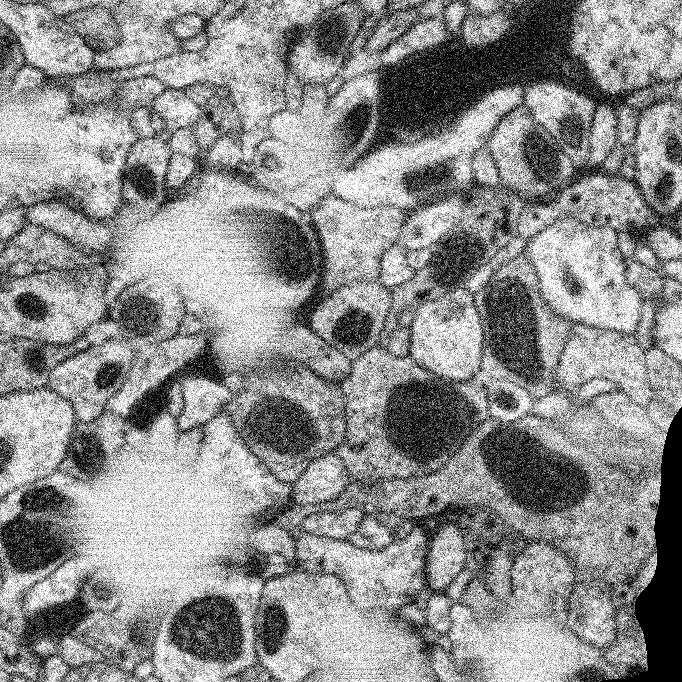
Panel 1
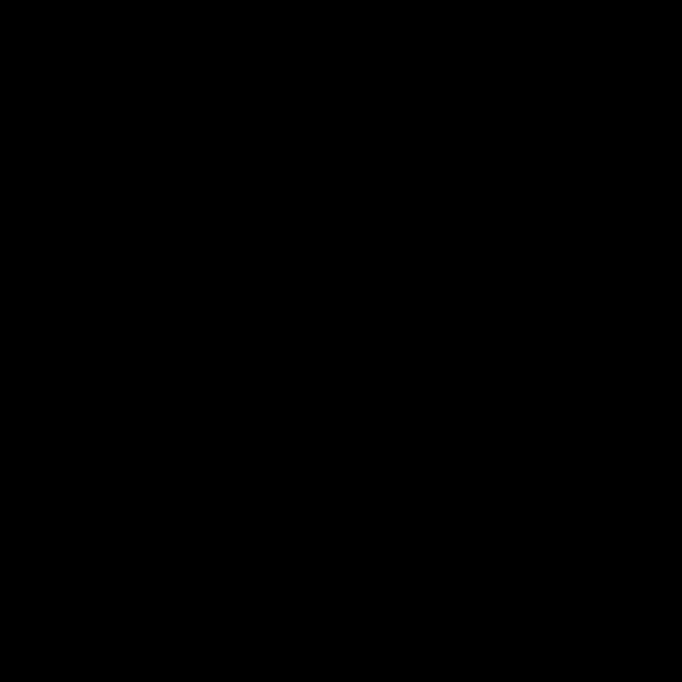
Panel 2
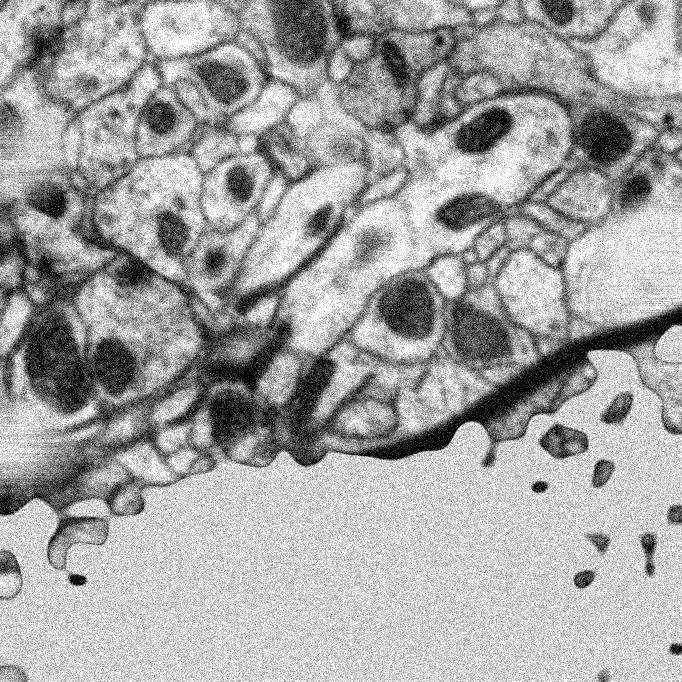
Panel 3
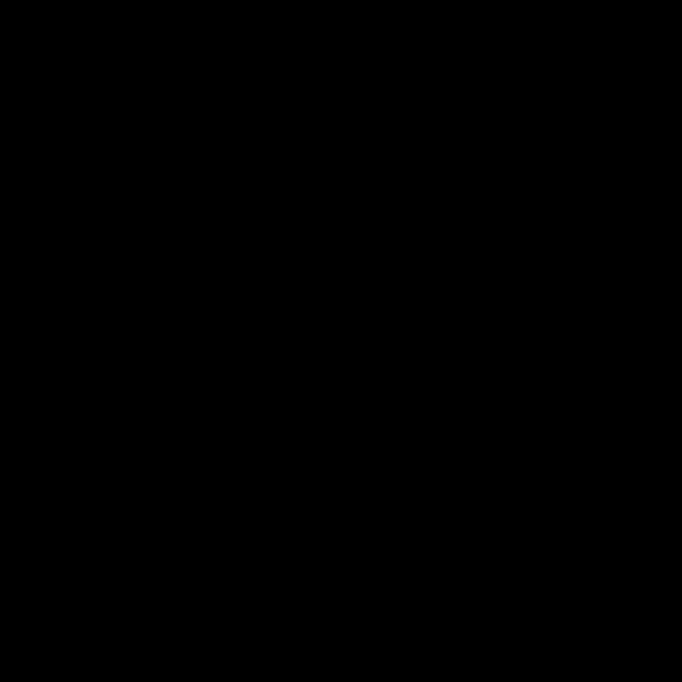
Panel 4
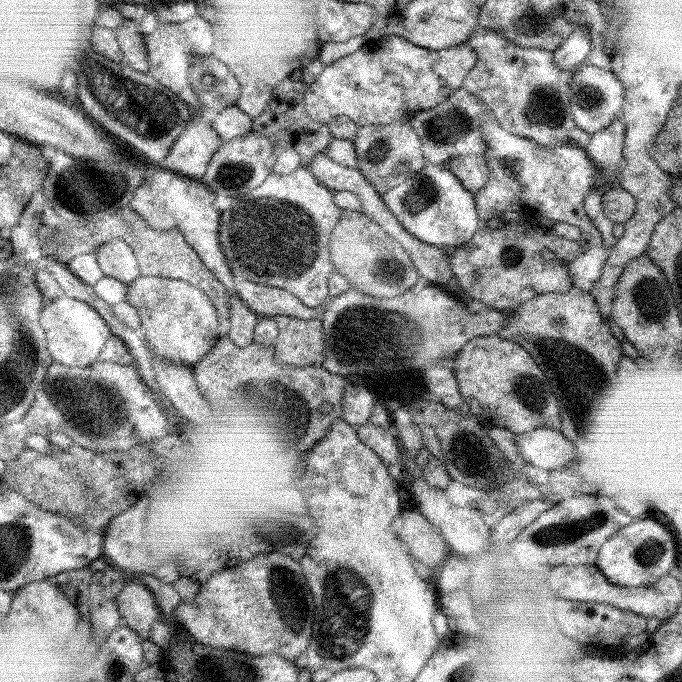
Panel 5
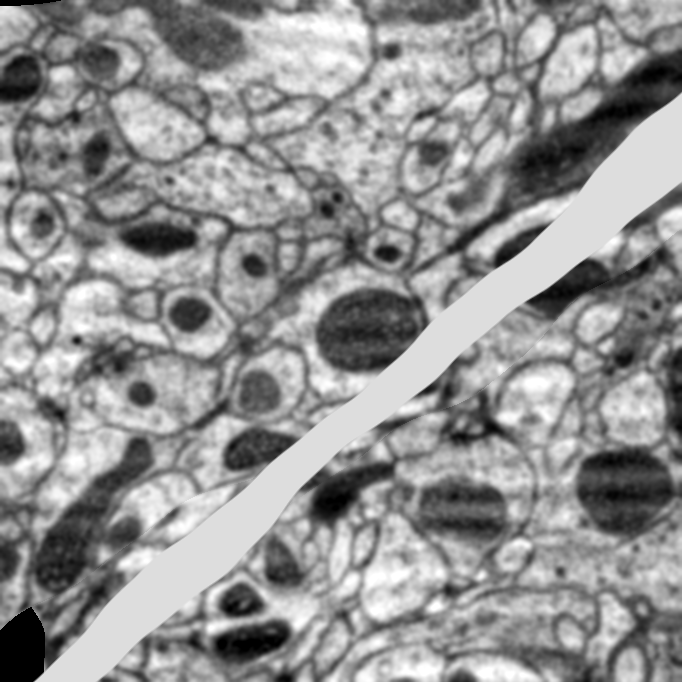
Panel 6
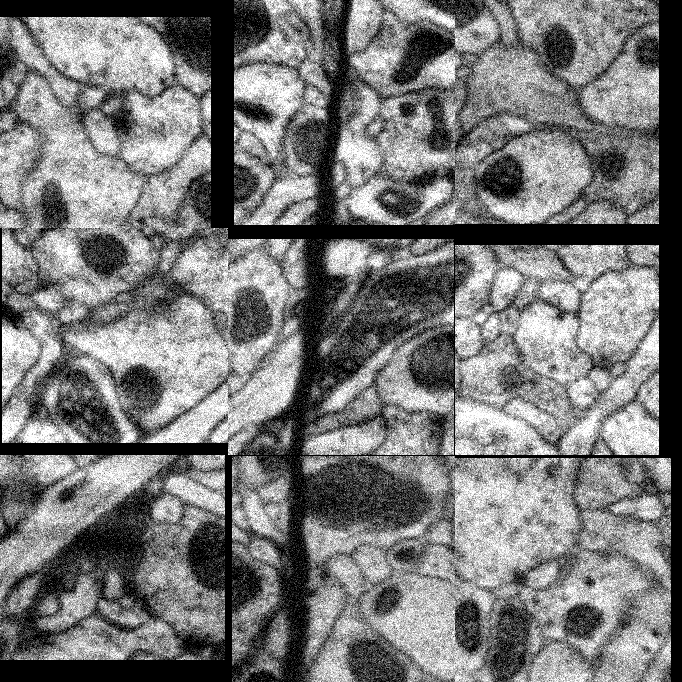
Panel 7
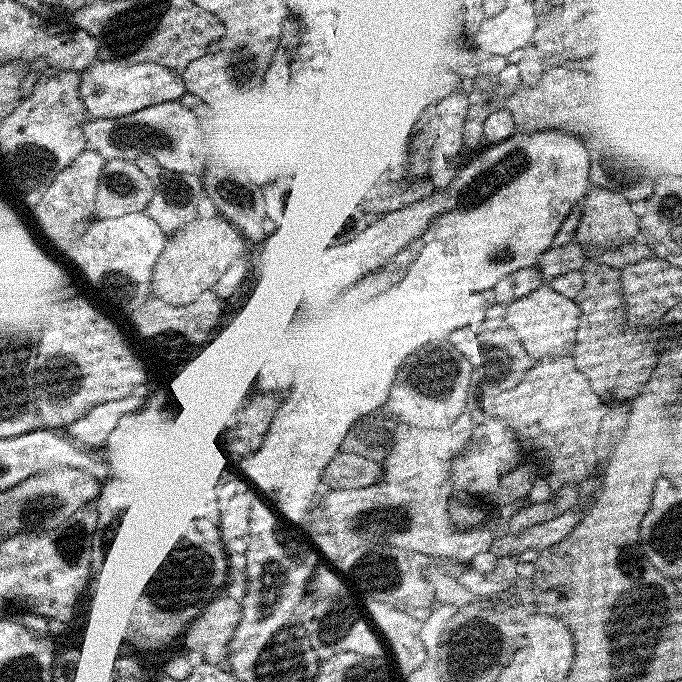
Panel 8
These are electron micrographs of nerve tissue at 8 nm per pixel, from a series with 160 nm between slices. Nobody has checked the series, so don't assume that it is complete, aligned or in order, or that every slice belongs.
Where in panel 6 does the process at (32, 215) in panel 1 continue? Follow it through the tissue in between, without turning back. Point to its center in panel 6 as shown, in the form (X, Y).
(198, 326)

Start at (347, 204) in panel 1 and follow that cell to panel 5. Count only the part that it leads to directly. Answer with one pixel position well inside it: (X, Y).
(165, 254)

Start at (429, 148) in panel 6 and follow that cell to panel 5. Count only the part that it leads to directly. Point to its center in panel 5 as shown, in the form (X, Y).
(215, 88)

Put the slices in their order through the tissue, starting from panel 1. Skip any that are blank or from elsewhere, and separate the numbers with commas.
1, 6, 5, 8, 3, 7

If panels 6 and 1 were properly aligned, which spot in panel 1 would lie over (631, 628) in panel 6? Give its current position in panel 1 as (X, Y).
(438, 540)

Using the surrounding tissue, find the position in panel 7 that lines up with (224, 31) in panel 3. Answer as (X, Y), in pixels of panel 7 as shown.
(288, 92)

